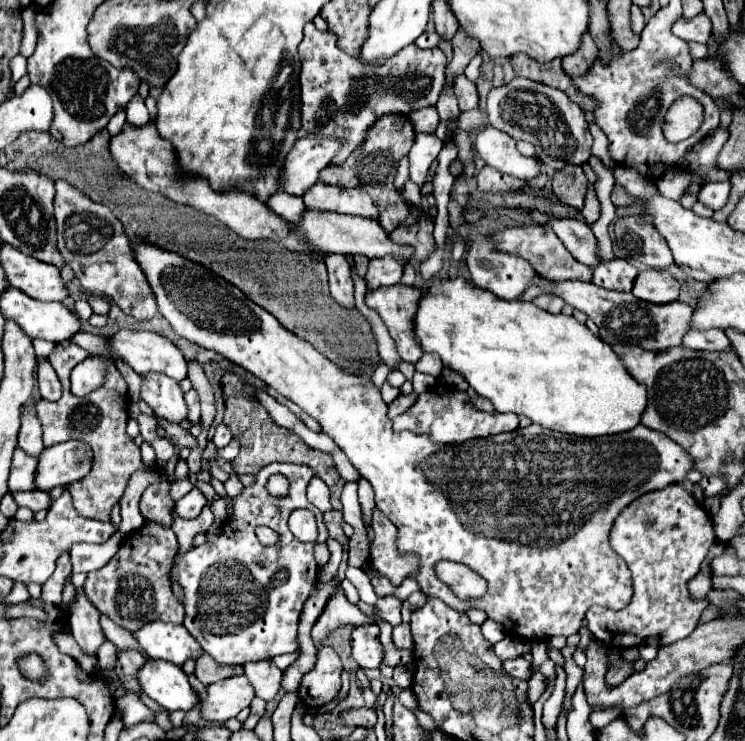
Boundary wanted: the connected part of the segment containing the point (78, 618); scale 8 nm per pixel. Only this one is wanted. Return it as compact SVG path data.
M77 588L69 626L71 626L73 638L85 652L97 652L97 648L105 642L105 634L101 630L99 616L101 612L89 602L83 588Z

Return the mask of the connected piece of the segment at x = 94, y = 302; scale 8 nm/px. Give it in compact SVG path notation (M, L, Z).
M91 296L89 304L91 304L93 312L97 312L97 314L107 314L109 308L111 308L111 302L107 298L103 298L103 296Z

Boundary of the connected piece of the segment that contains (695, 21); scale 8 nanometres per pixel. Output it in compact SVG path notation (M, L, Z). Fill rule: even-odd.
M699 14L691 20L679 18L671 30L675 36L679 36L683 40L693 40L693 42L701 42L701 44L709 44L709 40L713 38L711 20L705 14Z

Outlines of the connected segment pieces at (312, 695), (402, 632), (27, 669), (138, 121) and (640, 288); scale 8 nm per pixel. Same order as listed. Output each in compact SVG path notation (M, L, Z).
M331 646L317 650L317 664L301 680L297 694L307 706L325 706L333 702L341 690L341 658Z
M399 624L393 628L393 644L397 648L413 648L413 640L411 640L411 634L409 634L409 624Z
M29 654L29 656L21 658L19 666L25 672L25 676L29 676L33 680L41 680L45 676L45 664L37 654Z
M135 96L129 102L129 106L127 106L127 124L137 126L137 128L149 124L149 112L147 112L147 106L141 100L141 96Z
M643 270L639 272L631 290L639 300L651 304L669 304L679 296L679 282L665 270Z

